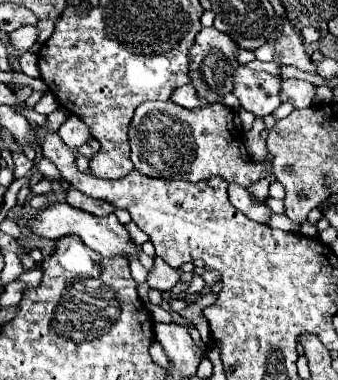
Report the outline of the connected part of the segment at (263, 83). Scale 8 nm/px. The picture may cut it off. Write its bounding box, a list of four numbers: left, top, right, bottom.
[232,65,280,115]

